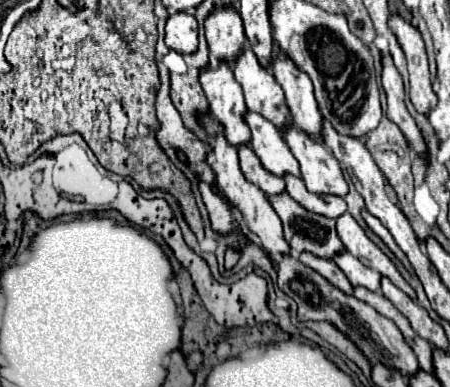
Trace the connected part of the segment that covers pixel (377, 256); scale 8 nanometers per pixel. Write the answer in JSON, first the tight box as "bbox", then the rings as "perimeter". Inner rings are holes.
{"bbox":[337,215,417,301],"perimeter":[[[341,215],[337,219],[337,233],[339,239],[343,241],[345,249],[361,259],[361,263],[365,263],[365,267],[379,271],[383,277],[387,277],[393,285],[397,285],[401,291],[405,291],[413,301],[417,301],[415,291],[411,289],[411,285],[401,277],[401,273],[397,271],[397,267],[389,261],[389,257],[365,235],[365,231],[359,227],[359,223],[349,215]]]}

